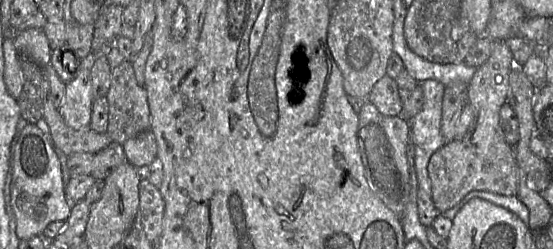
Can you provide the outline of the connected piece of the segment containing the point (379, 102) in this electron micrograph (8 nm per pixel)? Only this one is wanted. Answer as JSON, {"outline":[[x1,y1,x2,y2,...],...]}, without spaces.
{"outline":[[387,74,374,84,367,99,385,116,403,114,402,100,399,96,396,80]]}

